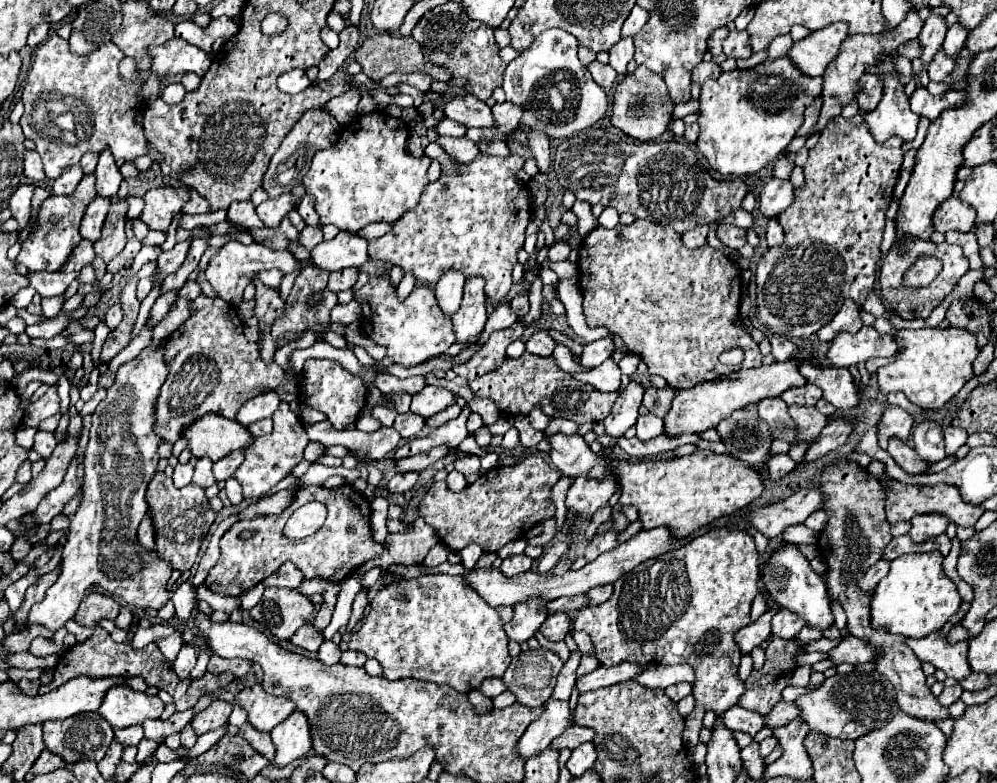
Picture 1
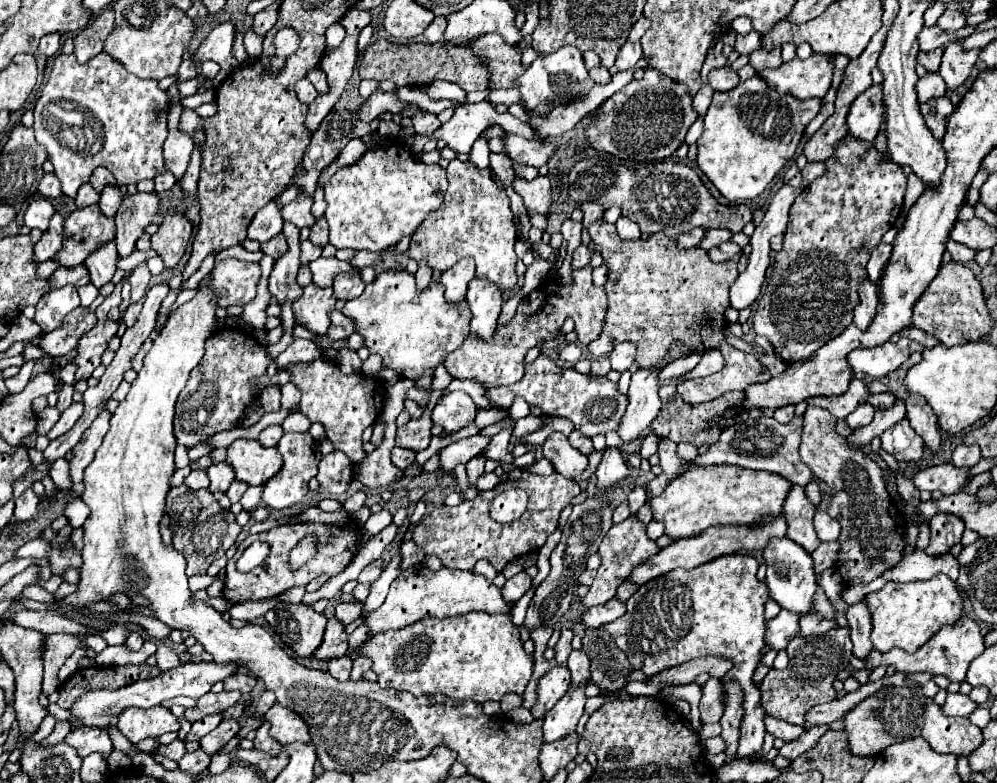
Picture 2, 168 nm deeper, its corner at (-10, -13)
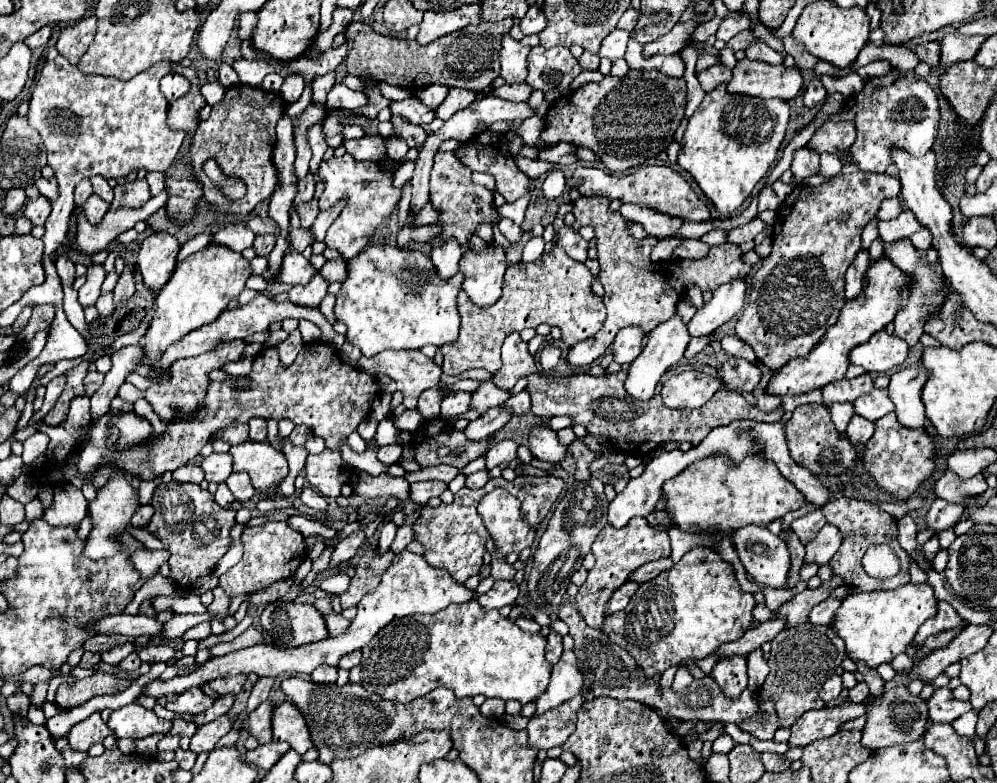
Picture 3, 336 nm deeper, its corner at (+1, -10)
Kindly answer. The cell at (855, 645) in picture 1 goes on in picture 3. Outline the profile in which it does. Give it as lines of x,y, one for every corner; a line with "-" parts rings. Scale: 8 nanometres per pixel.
940,601
938,603
938,615
928,619
926,623
922,623
922,627
918,629
914,641
912,641
912,649
920,649
922,643
930,637
930,635
938,635
942,631
948,631
948,629
956,629
958,625
962,625
964,619
956,613
956,609
946,603
946,601

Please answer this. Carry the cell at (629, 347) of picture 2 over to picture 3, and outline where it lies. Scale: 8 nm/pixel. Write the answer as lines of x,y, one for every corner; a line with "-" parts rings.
624,327
622,331
618,331
612,343
614,361
620,365
634,361
642,351
642,337
644,337
644,331
636,327

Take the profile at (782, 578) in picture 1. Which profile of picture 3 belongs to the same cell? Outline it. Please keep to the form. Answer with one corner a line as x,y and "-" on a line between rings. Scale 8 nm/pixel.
746,525
744,529
734,531
732,543
742,565
756,583
774,589
786,589
792,563
790,551
778,535
772,535
760,525

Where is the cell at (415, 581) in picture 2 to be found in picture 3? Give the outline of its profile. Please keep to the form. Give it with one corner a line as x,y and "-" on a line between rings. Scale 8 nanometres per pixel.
402,551
402,553
398,553
394,557
392,565
382,575
380,585
360,601
354,621
350,623
350,627
342,635
328,637
324,641
310,643
310,645
296,647
296,649
278,649
274,645
260,643
260,645
252,645
252,647
246,647
246,649
240,649
240,651
234,651
234,653
226,653
222,657
212,657
206,663
198,665
192,673
176,675
174,679
168,679
168,681
164,681
162,677
152,679
144,687
142,695
154,697
154,699
166,697
170,693
180,695
190,687
200,687
202,683
208,683
212,679
230,677
230,675
238,675
238,673
244,673
244,675
256,673
258,677
274,677
274,679
282,677
286,673
310,675
322,663
336,667
340,657
344,657
344,655
348,655
348,653
352,653
356,649
366,647
372,641
372,637
382,627
392,623
394,619
402,619
402,617
408,617
408,615
414,615
414,613
436,613
436,611
446,609
452,603
466,603
466,601
472,601
474,597
476,597
476,591
466,589
466,585
454,581
452,575
446,573
444,569
432,569
426,563
424,557
414,555
410,551

